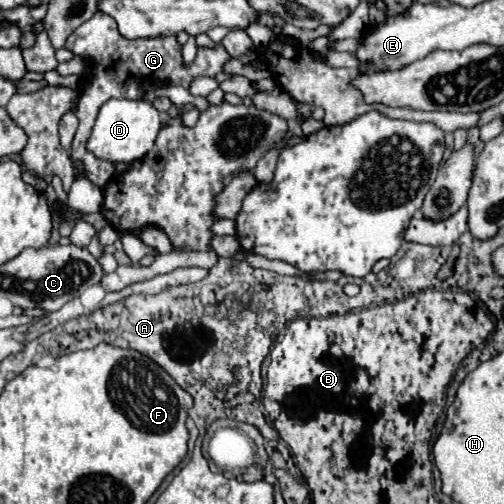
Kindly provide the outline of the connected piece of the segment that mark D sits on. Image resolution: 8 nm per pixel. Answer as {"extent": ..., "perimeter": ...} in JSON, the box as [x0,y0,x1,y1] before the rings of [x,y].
{"extent":[86,99,162,163],"perimeter":[[[110,99],[100,107],[86,147],[100,159],[106,159],[112,163],[132,163],[136,159],[142,159],[154,147],[160,127],[162,127],[160,113],[152,103],[144,99],[138,99],[138,101]]]}

